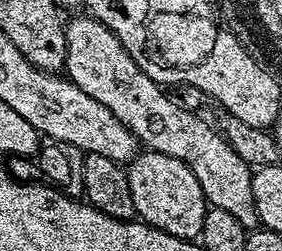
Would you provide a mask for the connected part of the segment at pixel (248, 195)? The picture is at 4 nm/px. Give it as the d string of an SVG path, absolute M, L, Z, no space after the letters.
M82 16L75 17L72 21L68 20L65 25L67 31L65 73L69 80L77 87L81 87L81 91L85 91L85 95L93 95L93 99L97 99L97 103L105 103L105 107L109 107L109 111L113 111L113 115L117 115L117 119L121 123L125 123L125 127L129 127L129 131L138 139L140 146L146 147L152 153L173 155L173 159L184 161L189 167L189 171L193 171L193 175L197 175L197 183L201 183L201 191L205 195L208 206L221 211L229 211L229 215L233 215L233 219L237 219L237 223L241 223L243 228L248 231L256 228L259 225L259 216L257 207L253 203L252 166L247 165L245 159L241 159L241 155L237 155L237 151L233 151L233 147L229 147L223 134L215 128L210 120L202 121L199 118L202 116L198 112L180 107L165 92L164 86L149 79L149 75L145 75L141 71L141 67L137 67L137 63L133 63L133 59L125 51L125 47L121 47L117 35L113 35L109 31L109 27L101 24L96 17Z

